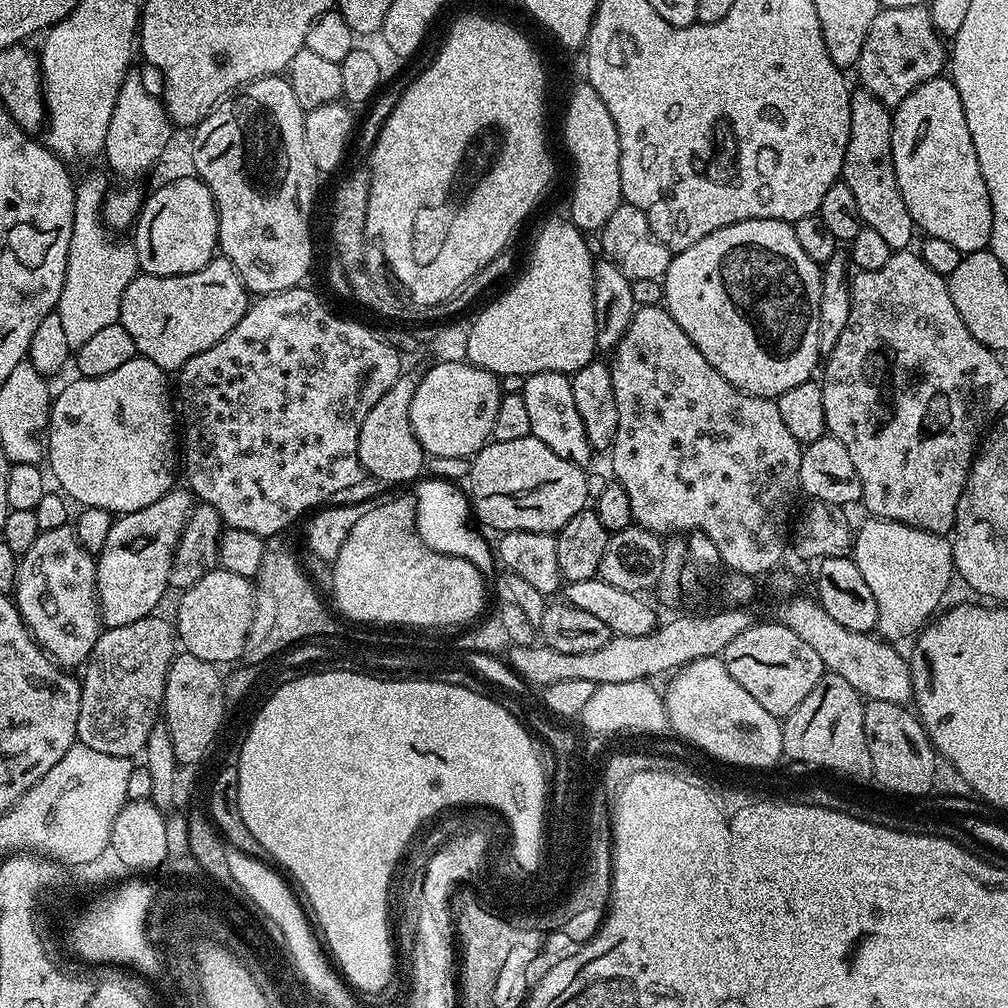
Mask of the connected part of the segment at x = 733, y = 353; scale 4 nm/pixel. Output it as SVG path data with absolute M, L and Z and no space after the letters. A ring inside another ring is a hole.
M743 220L734 222L730 226L722 226L722 230L714 230L714 234L706 234L694 246L686 250L675 253L669 262L669 268L662 277L664 286L663 307L686 330L690 342L702 350L702 358L726 378L738 390L742 390L751 396L763 396L765 398L775 398L781 396L786 390L794 390L794 386L802 386L802 382L813 379L818 365L821 363L820 347L818 346L818 306L820 305L820 278L822 275L821 265L814 263L798 243L798 238L794 238L792 224L787 220Z

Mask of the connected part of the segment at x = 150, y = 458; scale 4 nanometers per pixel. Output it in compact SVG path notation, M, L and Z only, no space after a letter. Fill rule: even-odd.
M137 354L133 360L118 366L118 370L113 370L110 374L102 374L102 378L90 378L80 376L72 380L59 393L55 393L54 399L48 409L48 430L46 433L46 464L52 467L52 472L56 475L59 491L63 493L69 501L85 508L101 508L113 514L123 514L126 512L137 512L162 498L167 492L171 492L177 483L178 476L178 416L174 411L174 396L170 391L169 373L163 368L159 368L154 362L150 362L146 357Z

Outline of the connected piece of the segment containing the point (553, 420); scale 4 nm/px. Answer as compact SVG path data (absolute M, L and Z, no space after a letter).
M539 372L525 377L523 398L526 410L529 411L531 436L538 438L558 458L566 458L566 462L574 462L588 466L594 457L594 449L590 446L590 438L586 438L586 430L582 426L582 418L578 415L578 406L574 403L572 381L562 372Z

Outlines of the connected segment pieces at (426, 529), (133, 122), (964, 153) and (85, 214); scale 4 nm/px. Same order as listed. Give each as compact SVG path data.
M439 478L421 479L415 488L416 532L422 540L431 549L448 556L460 557L474 565L486 578L492 577L496 556L491 543L488 544L472 526L471 503L465 491L457 483Z
M129 74L120 87L118 102L114 102L114 114L110 114L110 130L106 130L102 156L108 159L107 171L113 177L121 176L128 180L124 182L136 182L132 180L146 175L148 168L154 167L163 158L172 131L174 125L168 119L163 103L148 93L147 86L135 74Z
M937 78L922 82L892 112L892 165L898 178L898 190L902 194L902 202L906 202L906 210L910 210L910 218L917 229L924 231L925 237L942 238L942 242L950 242L961 254L985 251L992 243L992 203L986 190L986 178L982 178L982 170L978 166L978 154L974 150L974 142L970 134L970 126L966 126L966 110L962 106L962 98L955 84L948 78Z
M101 170L86 173L75 185L68 265L58 305L66 342L72 350L81 348L91 336L119 321L122 294L138 275L135 247L129 241L127 244L124 240L115 240L102 219L102 205L110 188L108 180L109 173Z

